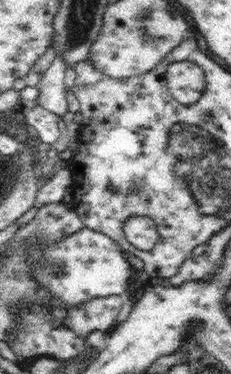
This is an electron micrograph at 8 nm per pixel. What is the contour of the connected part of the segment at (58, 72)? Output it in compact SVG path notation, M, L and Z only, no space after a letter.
M62 56L56 57L37 85L40 95L36 104L60 117L68 113L67 89L64 84L66 69L66 62L62 60Z

